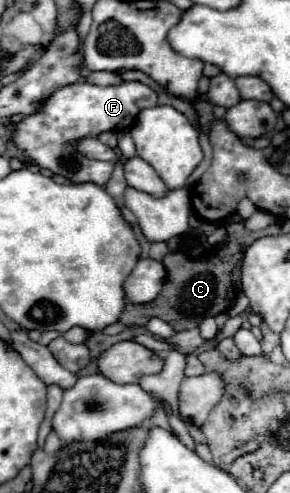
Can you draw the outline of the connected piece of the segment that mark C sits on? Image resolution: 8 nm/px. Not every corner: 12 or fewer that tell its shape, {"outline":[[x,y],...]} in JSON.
{"outline":[[229,224],[219,256],[167,254],[167,282],[151,304],[127,304],[125,326],[153,316],[175,332],[227,312],[243,224]]}

